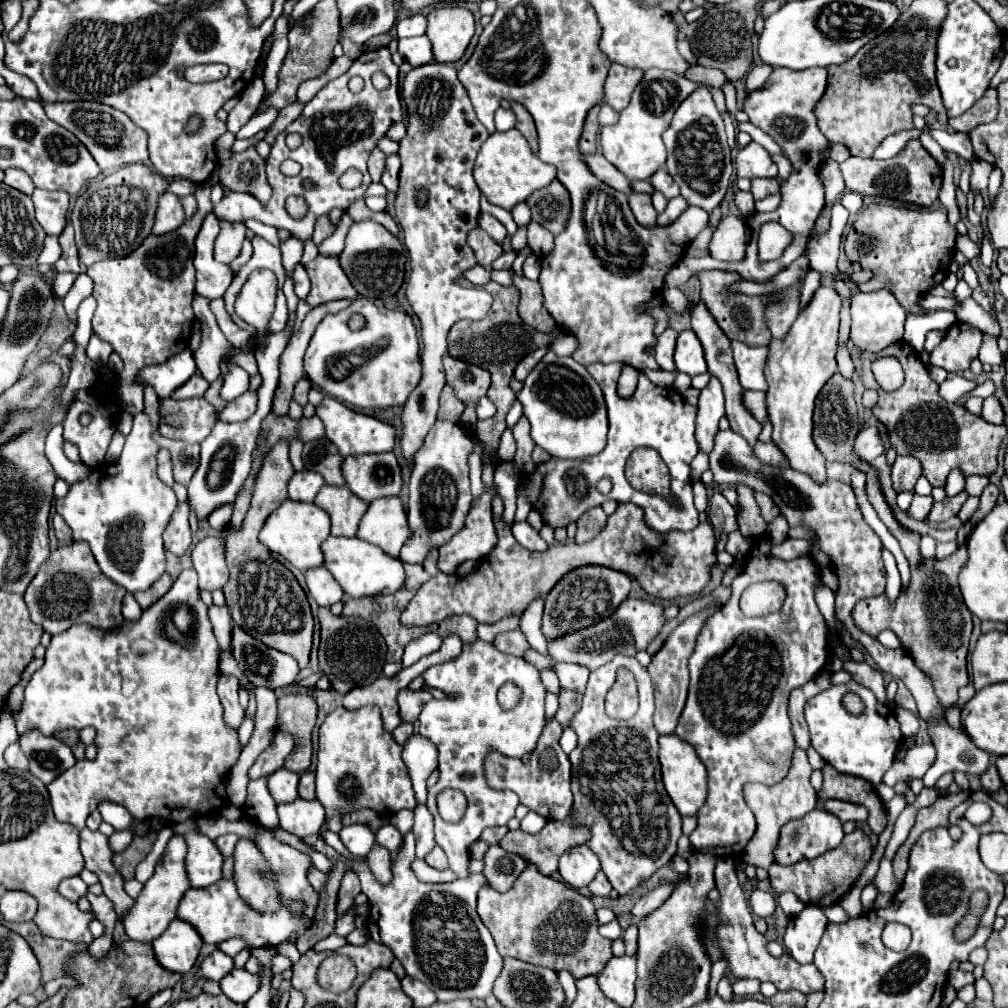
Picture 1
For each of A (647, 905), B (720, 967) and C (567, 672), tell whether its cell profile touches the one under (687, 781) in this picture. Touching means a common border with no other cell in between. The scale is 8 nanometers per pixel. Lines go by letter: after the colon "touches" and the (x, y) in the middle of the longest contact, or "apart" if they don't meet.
A: apart
B: apart
C: apart

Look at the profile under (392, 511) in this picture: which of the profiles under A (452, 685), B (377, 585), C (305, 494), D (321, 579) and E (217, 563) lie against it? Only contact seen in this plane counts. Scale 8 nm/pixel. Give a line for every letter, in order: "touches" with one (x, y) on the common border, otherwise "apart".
A: apart
B: touches (377, 546)
C: apart
D: apart
E: apart

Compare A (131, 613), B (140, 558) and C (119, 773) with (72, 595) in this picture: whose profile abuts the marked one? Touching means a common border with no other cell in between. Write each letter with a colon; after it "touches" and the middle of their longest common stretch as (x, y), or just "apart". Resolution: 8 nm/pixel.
A: touches (121, 605)
B: touches (98, 566)
C: touches (91, 626)

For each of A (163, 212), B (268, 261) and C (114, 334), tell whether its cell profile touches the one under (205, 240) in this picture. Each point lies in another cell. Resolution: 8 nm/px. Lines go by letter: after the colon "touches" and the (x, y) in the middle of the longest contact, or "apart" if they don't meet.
A: apart
B: touches (228, 286)
C: touches (194, 249)

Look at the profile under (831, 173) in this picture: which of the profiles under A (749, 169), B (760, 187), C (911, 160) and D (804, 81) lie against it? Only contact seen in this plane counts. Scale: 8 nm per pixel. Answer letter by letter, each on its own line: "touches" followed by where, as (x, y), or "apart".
A: apart
B: apart
C: touches (842, 177)
D: touches (821, 182)

